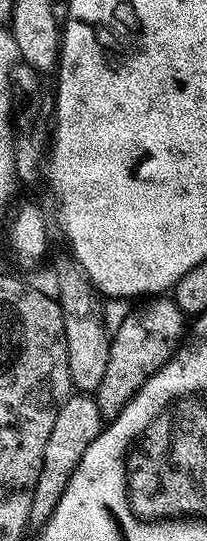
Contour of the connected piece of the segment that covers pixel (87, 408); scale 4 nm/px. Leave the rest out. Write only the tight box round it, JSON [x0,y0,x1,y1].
[30,393,103,525]

